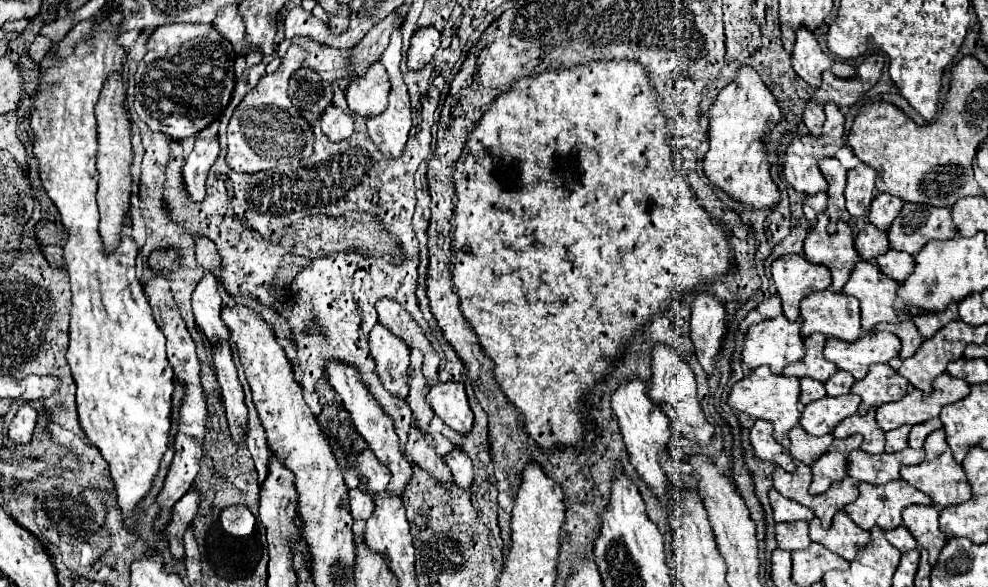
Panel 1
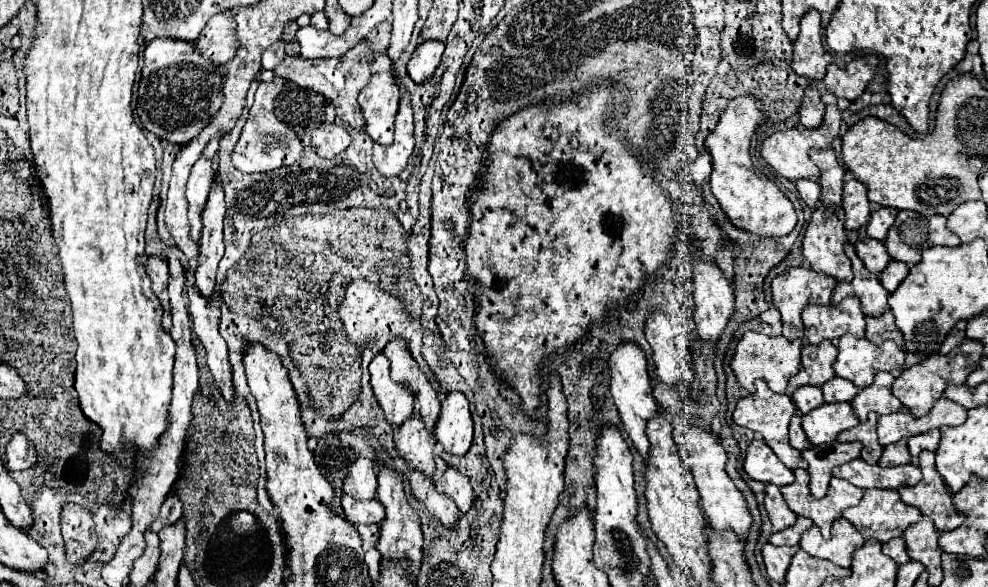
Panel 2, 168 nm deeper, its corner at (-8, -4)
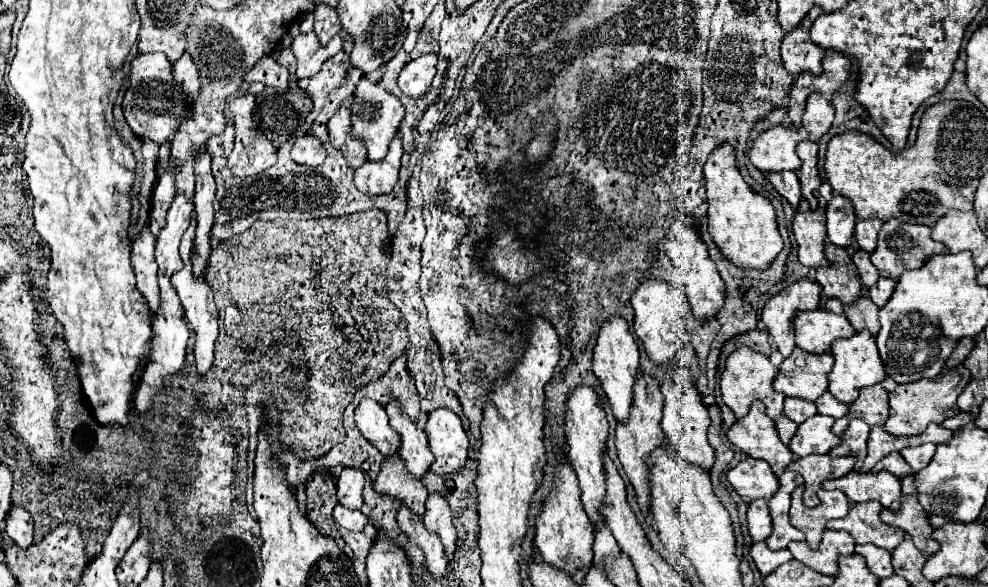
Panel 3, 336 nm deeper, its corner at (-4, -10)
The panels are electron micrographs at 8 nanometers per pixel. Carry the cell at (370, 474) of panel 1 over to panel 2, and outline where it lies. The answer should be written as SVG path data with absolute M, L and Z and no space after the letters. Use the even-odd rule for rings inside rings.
M357 458L343 480L343 492L357 500L373 500L377 490L375 466L369 458Z

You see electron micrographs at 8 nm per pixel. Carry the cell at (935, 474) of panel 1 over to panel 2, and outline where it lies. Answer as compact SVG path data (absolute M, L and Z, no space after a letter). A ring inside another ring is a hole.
M923 452L919 456L919 468L923 472L923 478L917 486L901 486L899 498L901 502L909 506L917 506L921 514L929 516L933 520L933 526L939 532L949 532L955 530L965 522L965 516L955 512L951 500L953 494L945 490L937 470L935 470L935 454L933 452Z

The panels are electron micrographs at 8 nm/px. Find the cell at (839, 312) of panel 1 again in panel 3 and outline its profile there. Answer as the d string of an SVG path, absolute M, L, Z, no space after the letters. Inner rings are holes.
M827 300L827 308L821 310L801 312L793 326L797 346L811 354L829 352L833 340L855 334L855 328L845 318L843 304L839 300Z

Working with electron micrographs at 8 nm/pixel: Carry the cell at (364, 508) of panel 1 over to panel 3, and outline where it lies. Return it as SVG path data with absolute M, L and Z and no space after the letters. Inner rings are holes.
M341 504L335 506L333 518L335 518L335 522L339 526L343 526L343 528L347 528L351 532L361 532L365 528L367 520L369 520L361 510L349 510L349 508L341 506Z

